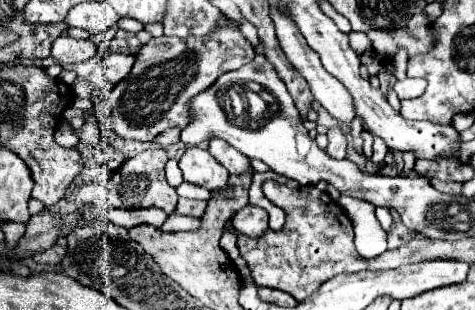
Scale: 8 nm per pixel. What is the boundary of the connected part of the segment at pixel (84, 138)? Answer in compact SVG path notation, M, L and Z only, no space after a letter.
M92 110L92 116L86 116L86 122L78 130L78 136L80 136L80 142L86 142L86 144L96 144L100 140L100 122L94 110Z

